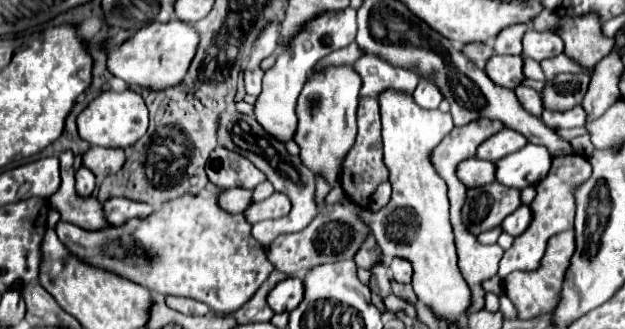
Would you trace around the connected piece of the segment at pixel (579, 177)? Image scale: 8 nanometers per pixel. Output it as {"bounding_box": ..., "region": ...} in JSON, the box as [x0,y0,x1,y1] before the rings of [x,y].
{"bounding_box":[498,155,592,279],"region":[[[583,155],[576,157],[560,157],[554,159],[550,173],[542,179],[542,183],[538,183],[538,195],[532,201],[532,223],[530,227],[514,239],[512,247],[504,253],[502,261],[500,261],[500,271],[498,277],[504,279],[508,273],[512,271],[534,271],[538,269],[544,253],[546,253],[546,243],[552,235],[572,229],[574,225],[574,217],[576,213],[576,203],[574,198],[575,190],[585,182],[592,174],[592,166],[588,159]]]}

